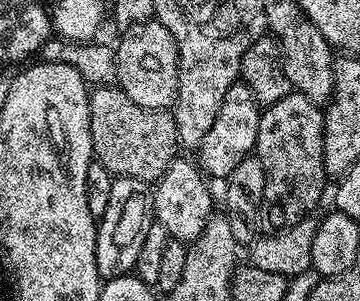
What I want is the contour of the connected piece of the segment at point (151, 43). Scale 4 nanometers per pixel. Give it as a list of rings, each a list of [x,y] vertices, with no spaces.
[[[153,17],[140,27],[133,27],[116,47],[114,54],[115,82],[124,90],[130,101],[142,105],[142,109],[169,110],[176,102],[178,93],[178,45],[166,29]]]

